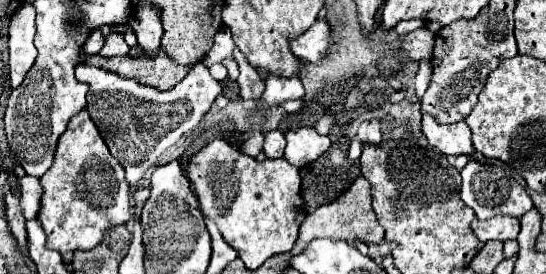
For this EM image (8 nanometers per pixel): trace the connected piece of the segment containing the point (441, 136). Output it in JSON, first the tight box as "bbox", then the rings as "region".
{"bbox":[423,114,475,154],"region":[[[423,114],[423,134],[427,136],[429,144],[443,154],[475,154],[471,130],[465,122],[437,124],[429,114]]]}

